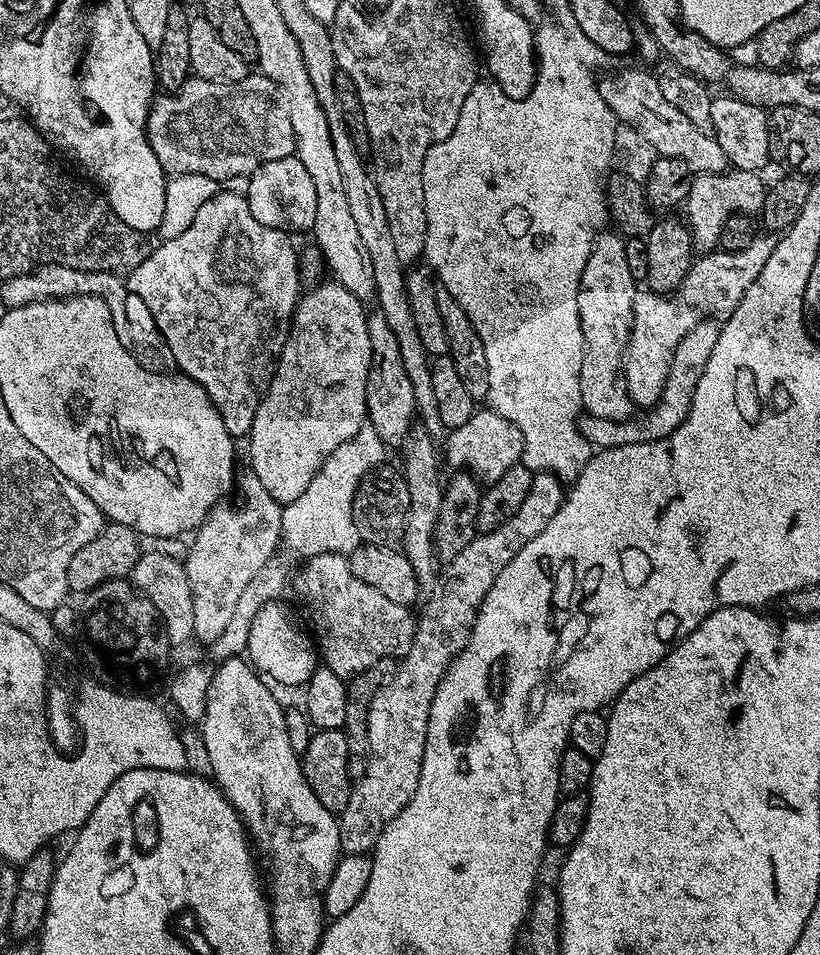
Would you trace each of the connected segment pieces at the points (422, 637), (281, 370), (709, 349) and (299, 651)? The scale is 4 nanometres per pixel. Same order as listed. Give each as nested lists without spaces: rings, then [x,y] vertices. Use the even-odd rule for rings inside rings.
[[[540,470],[533,475],[530,482],[530,490],[526,498],[522,498],[522,506],[502,522],[494,530],[478,534],[454,559],[443,565],[444,576],[437,575],[431,585],[432,597],[424,608],[424,613],[418,616],[416,625],[416,637],[408,655],[399,661],[397,670],[387,677],[384,684],[375,689],[369,702],[368,726],[369,726],[369,750],[368,765],[364,777],[355,781],[350,794],[350,802],[346,802],[346,810],[338,814],[340,822],[340,850],[349,856],[362,856],[371,853],[375,849],[378,838],[384,833],[384,827],[394,819],[401,810],[410,802],[414,790],[418,790],[418,778],[422,774],[424,755],[426,754],[426,738],[428,737],[428,723],[430,722],[430,704],[434,702],[434,694],[442,682],[442,678],[448,672],[448,668],[460,655],[460,651],[468,644],[472,633],[472,627],[476,621],[476,615],[480,613],[480,603],[486,598],[490,586],[494,586],[494,578],[506,570],[506,566],[530,542],[530,538],[538,538],[542,530],[558,514],[566,499],[566,488],[557,476],[551,471]]]
[[[335,282],[317,283],[315,286],[303,293],[296,302],[296,310],[292,313],[292,329],[288,331],[286,342],[280,351],[280,357],[276,360],[276,373],[272,375],[272,381],[268,383],[266,394],[258,406],[258,414],[254,414],[254,426],[248,432],[246,443],[248,443],[248,460],[250,470],[266,486],[270,498],[274,498],[280,505],[285,506],[294,502],[302,496],[302,492],[310,485],[311,480],[318,474],[320,467],[330,458],[330,454],[338,449],[344,442],[349,442],[358,434],[358,430],[366,422],[368,415],[368,403],[366,402],[366,386],[368,385],[368,371],[370,370],[370,330],[368,329],[369,313],[364,312],[365,301],[354,298],[350,290],[346,290],[341,284]]]
[[[705,318],[698,321],[678,342],[674,350],[674,358],[670,362],[668,380],[664,383],[664,391],[661,392],[657,403],[644,410],[648,412],[627,420],[594,418],[585,415],[578,424],[581,437],[597,449],[603,450],[631,444],[649,444],[655,440],[664,440],[670,434],[674,434],[674,430],[678,430],[678,426],[682,426],[682,422],[690,414],[694,394],[698,390],[698,382],[702,379],[702,374],[706,374],[706,362],[710,362],[710,354],[714,354],[714,345],[718,343],[720,337],[721,325],[715,324],[711,319]]]
[[[280,600],[272,601],[264,604],[258,610],[258,614],[256,614],[252,626],[250,626],[246,654],[252,666],[267,679],[272,678],[274,681],[286,686],[303,687],[307,685],[309,678],[313,676],[314,670],[318,667],[318,652],[314,647],[313,639],[311,642],[306,633],[300,630],[291,630],[292,616],[283,604],[284,602]]]

